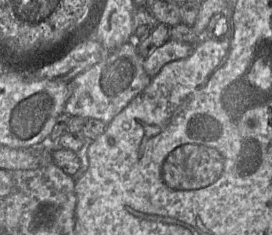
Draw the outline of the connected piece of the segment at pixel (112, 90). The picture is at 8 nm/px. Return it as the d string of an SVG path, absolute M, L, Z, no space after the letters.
M135 40L111 51L102 61L79 73L70 81L70 97L65 104L64 113L84 119L95 118L106 125L109 124L150 84L152 78L144 70L144 60L137 51Z

